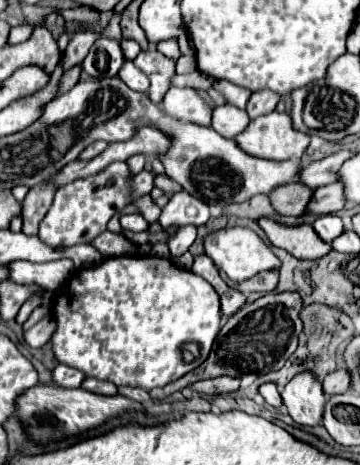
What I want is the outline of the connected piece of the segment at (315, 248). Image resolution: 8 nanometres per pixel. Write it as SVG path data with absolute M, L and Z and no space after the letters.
M258 218L258 226L266 232L268 240L278 246L288 250L296 258L306 258L306 260L316 260L328 254L332 248L318 238L314 228L310 224L300 224L300 226L286 226L278 224L272 218Z

